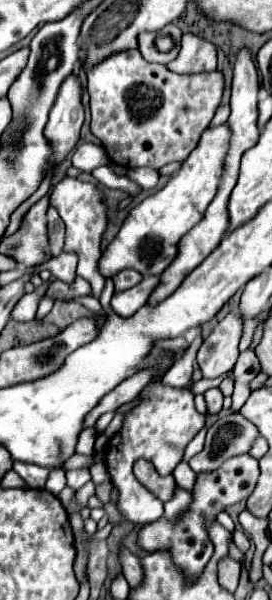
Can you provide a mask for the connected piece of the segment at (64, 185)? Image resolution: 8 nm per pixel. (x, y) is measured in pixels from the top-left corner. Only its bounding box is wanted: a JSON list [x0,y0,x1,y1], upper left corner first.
[49,177,107,299]

